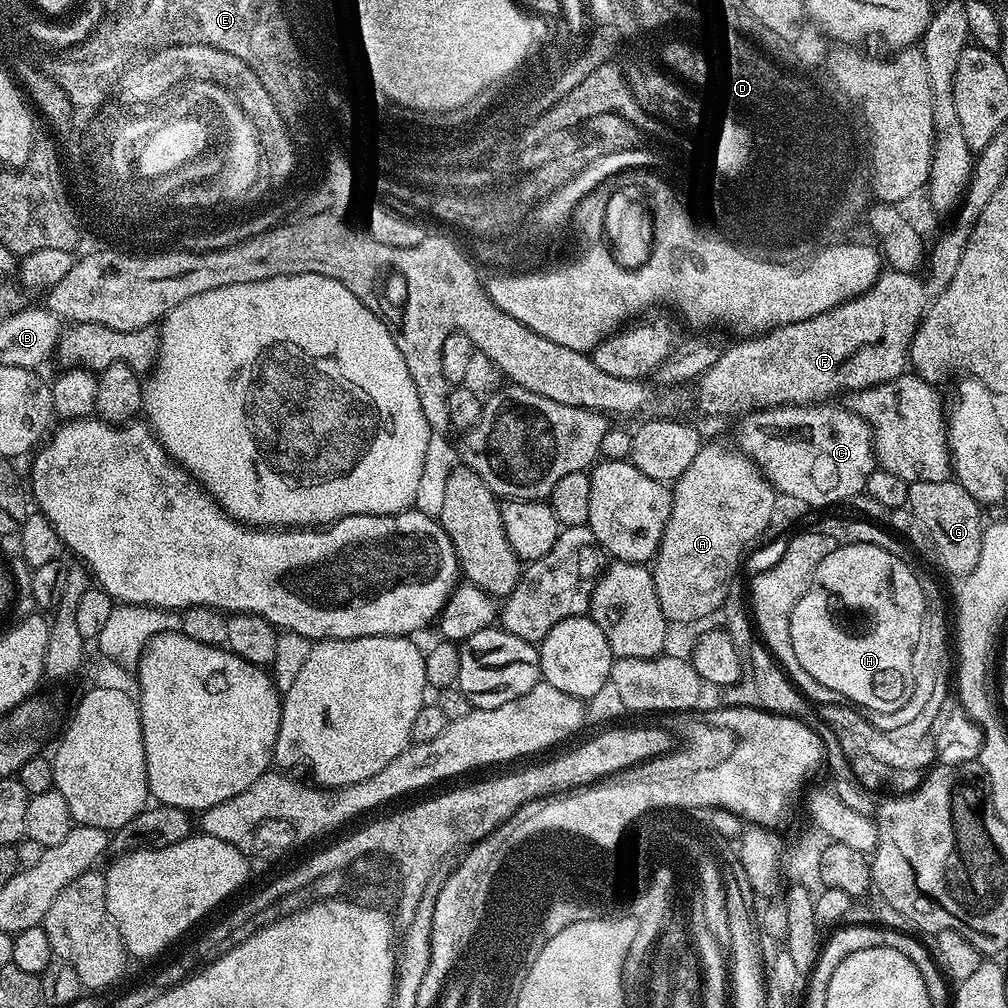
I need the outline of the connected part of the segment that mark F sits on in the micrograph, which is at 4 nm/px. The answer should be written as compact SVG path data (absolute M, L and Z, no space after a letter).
M895 270L881 271L870 290L826 310L826 314L806 318L806 322L772 328L768 332L741 339L741 344L729 343L718 362L714 362L714 366L710 366L710 370L695 381L697 410L708 416L740 418L749 412L759 412L761 408L780 408L784 404L819 406L836 398L832 396L843 397L861 392L864 388L885 384L905 375L910 364L908 351L912 349L916 327L924 319L930 303L928 288L918 277Z

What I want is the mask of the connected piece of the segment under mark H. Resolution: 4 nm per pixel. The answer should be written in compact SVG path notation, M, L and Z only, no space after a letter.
M842 544L830 554L826 554L826 558L822 558L822 566L818 566L818 570L814 574L812 585L804 591L798 606L794 606L794 614L790 614L790 618L786 621L786 635L788 641L792 643L799 671L810 674L810 678L822 682L822 686L826 686L830 690L838 690L845 701L851 702L869 713L898 711L910 698L914 686L914 673L911 668L918 660L919 635L922 629L924 610L919 575L916 572L912 573L912 566L909 561L894 558L894 554L886 554L886 550L878 550L878 546L869 544Z

